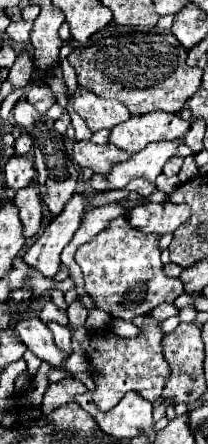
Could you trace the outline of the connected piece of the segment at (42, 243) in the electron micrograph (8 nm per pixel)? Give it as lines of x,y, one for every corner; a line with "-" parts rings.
80,192
72,196
72,200
64,206
62,214
48,224
48,228
24,254
26,264
34,266
48,278
54,278
54,274
62,268
60,254
64,246
72,240
74,232
80,228
82,216
88,208
88,198
90,198
88,194
80,194

